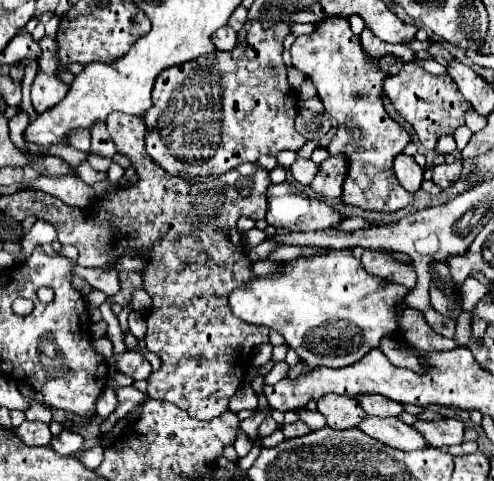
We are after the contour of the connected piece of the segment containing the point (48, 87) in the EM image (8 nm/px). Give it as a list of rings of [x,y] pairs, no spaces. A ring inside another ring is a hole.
[[[44,35],[40,39],[40,47],[42,47],[42,55],[38,59],[40,73],[36,75],[36,79],[32,83],[32,105],[34,105],[36,113],[44,113],[46,109],[54,107],[68,93],[68,85],[58,81],[54,75],[54,71],[58,67],[56,57],[54,57],[56,41],[50,35]]]

